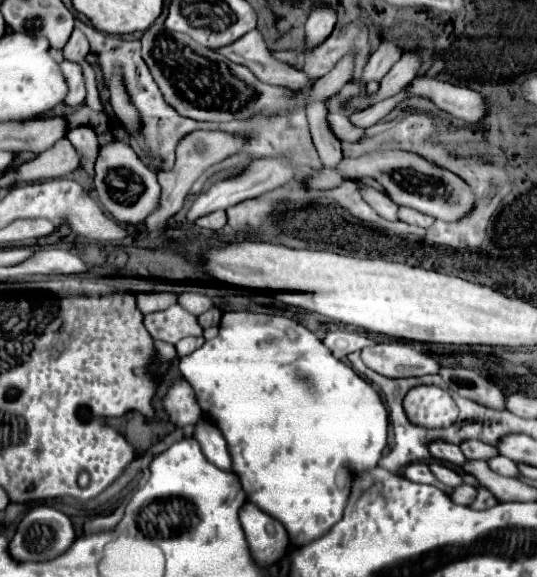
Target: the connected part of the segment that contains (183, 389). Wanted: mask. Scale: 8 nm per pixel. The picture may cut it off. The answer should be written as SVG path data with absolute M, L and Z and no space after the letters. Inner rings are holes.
M176 380L170 386L170 390L164 398L164 408L170 416L170 420L180 428L184 428L188 424L196 424L202 416L202 410L196 404L194 392L190 390L190 384L186 380Z

